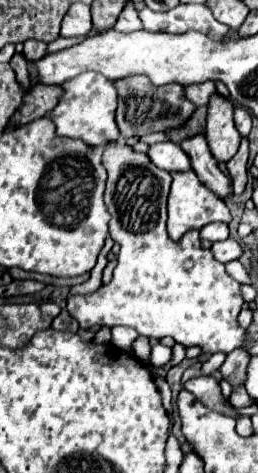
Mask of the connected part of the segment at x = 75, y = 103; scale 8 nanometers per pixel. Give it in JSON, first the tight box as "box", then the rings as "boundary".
{"box":[48,72,120,146],"boundary":[[[82,72],[74,76],[72,80],[62,82],[60,86],[64,94],[60,96],[56,108],[48,112],[48,118],[56,126],[56,136],[66,136],[74,140],[82,140],[88,146],[106,146],[110,142],[116,142],[120,138],[120,132],[114,122],[114,112],[116,112],[116,102],[118,102],[118,92],[114,82],[106,80],[100,74],[88,74]]]}

